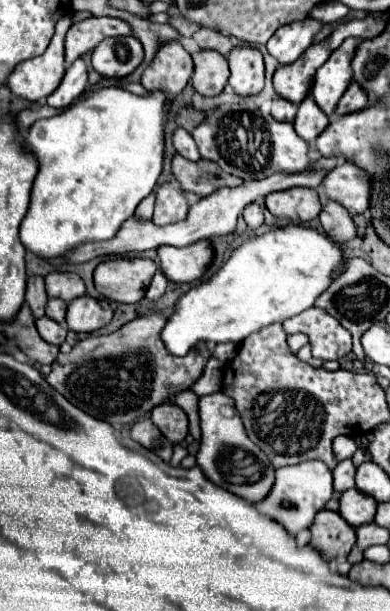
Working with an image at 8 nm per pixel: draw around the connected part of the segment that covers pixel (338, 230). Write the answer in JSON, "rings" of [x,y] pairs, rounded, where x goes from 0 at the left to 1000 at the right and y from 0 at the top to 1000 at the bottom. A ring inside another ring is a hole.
{"rings":[[[838,329],[818,349],[818,362],[828,368],[828,375],[864,391],[869,398],[890,398],[905,388],[915,388],[910,381],[910,368],[905,358],[895,355],[890,342],[874,339],[864,329]]]}

